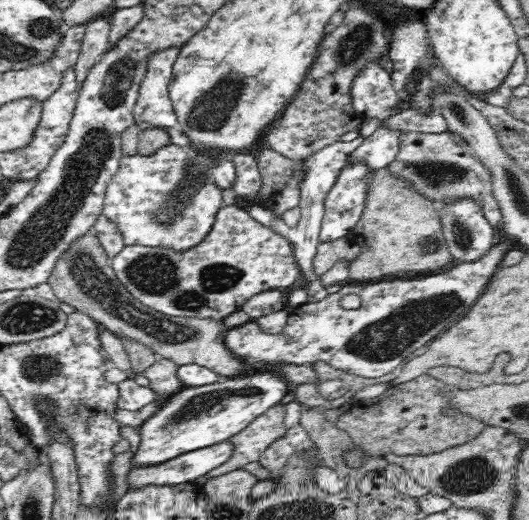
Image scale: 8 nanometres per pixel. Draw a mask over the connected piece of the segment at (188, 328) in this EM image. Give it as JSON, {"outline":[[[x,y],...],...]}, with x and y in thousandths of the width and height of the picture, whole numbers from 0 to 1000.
{"outline":[[[174,444],[130,469],[127,485],[108,500],[91,544],[112,577],[159,600],[198,635],[219,646],[259,654],[285,669],[301,687],[325,692],[338,706],[369,698],[427,729],[473,717],[467,704],[427,669],[423,642],[429,629],[422,617],[372,608],[316,608],[255,575],[217,529],[206,492]]]}

